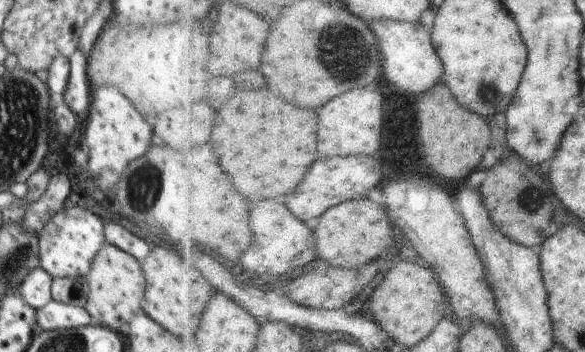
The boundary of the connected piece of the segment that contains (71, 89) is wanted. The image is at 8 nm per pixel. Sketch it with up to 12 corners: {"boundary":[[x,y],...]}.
{"boundary":[[75,49],[64,102],[75,115],[87,113],[91,87],[87,57]]}

